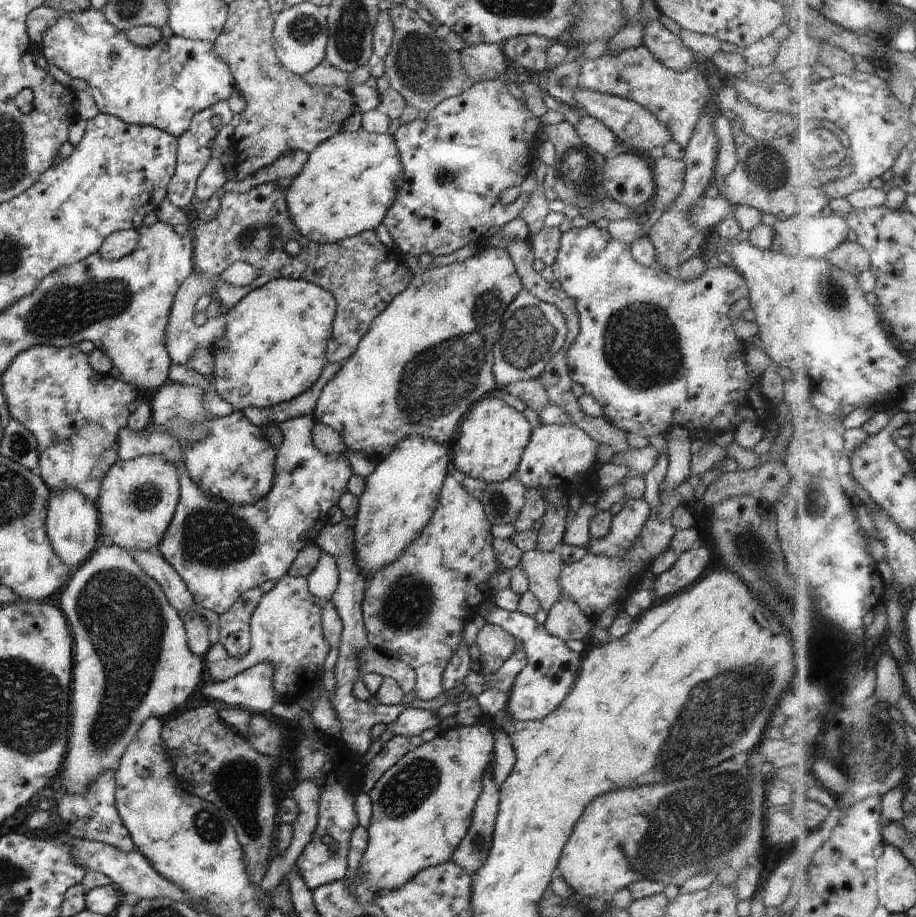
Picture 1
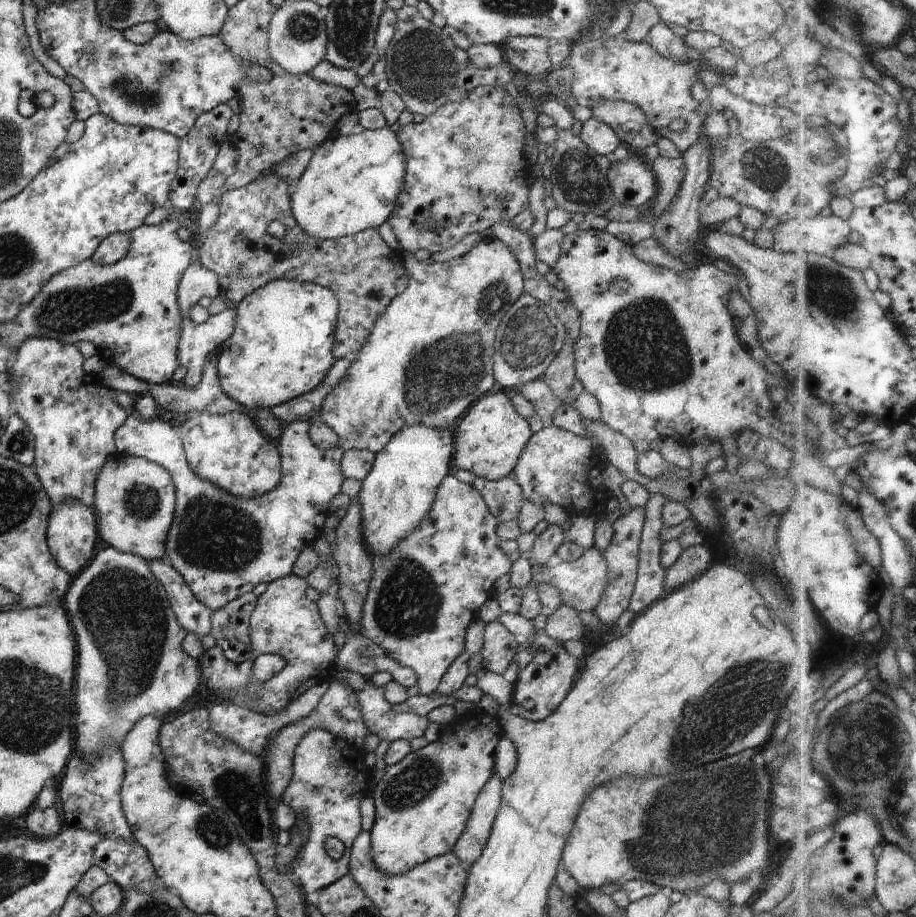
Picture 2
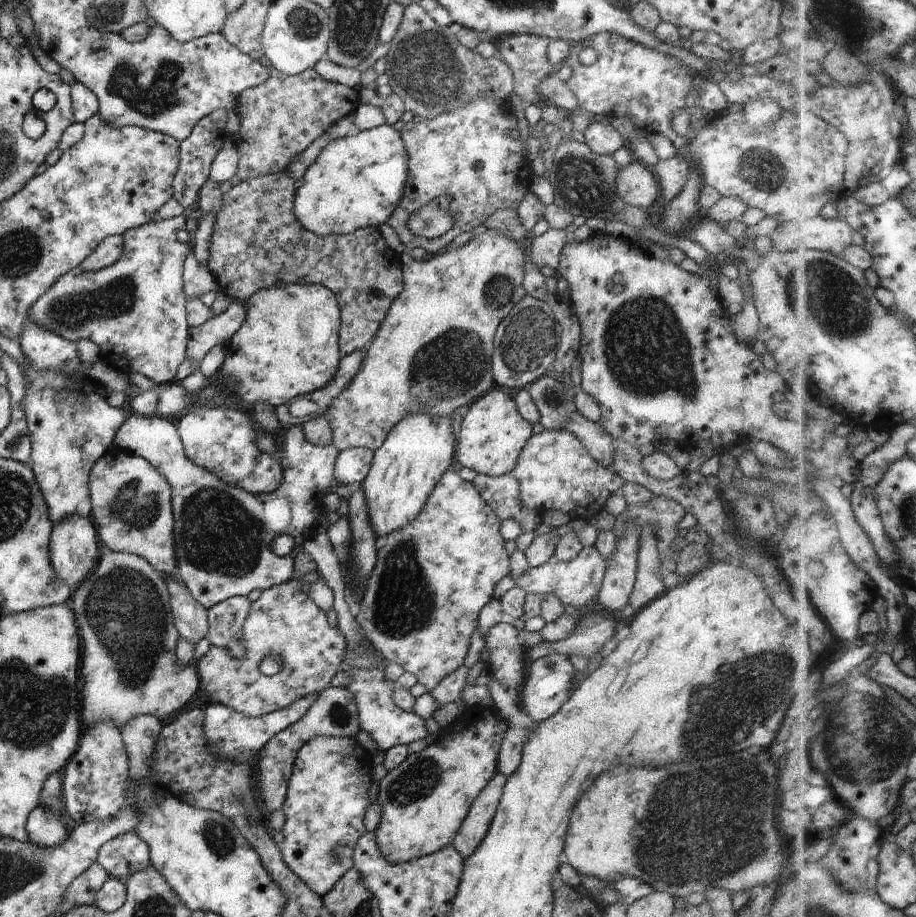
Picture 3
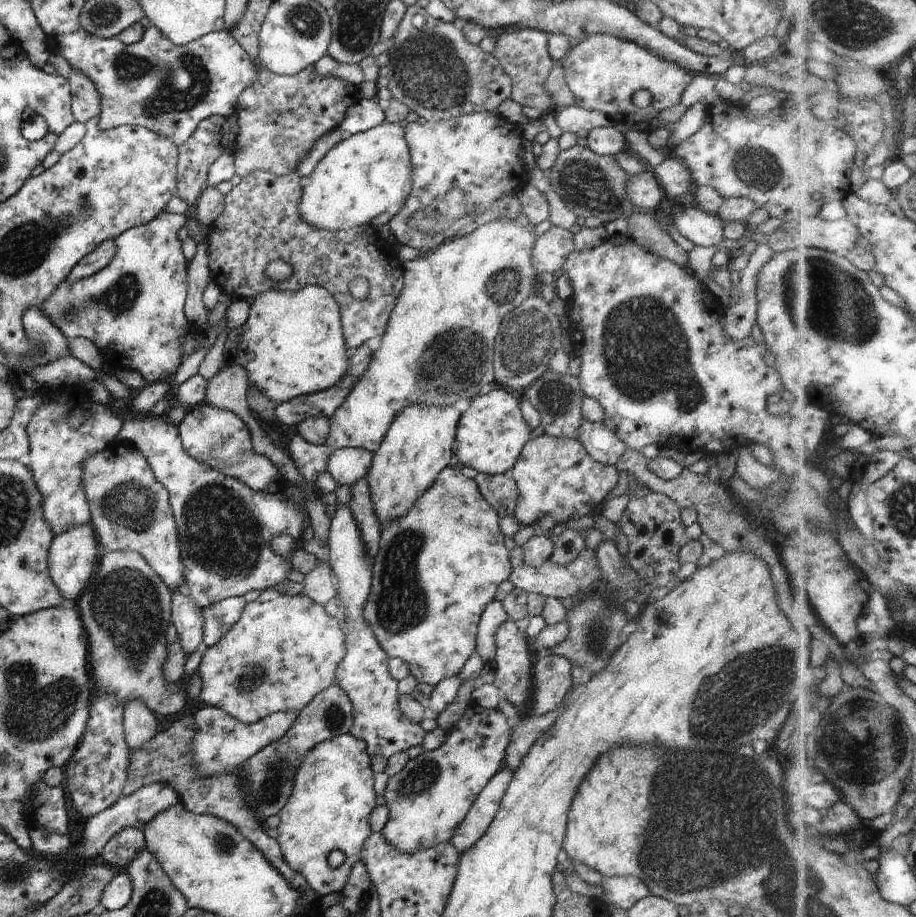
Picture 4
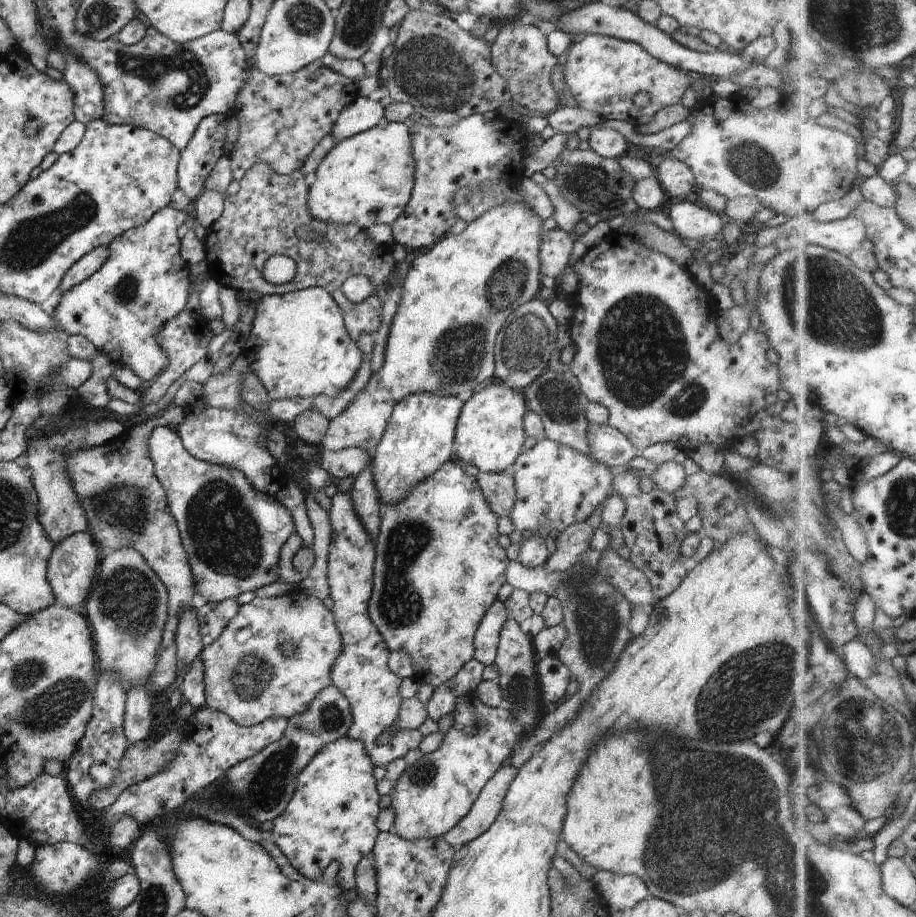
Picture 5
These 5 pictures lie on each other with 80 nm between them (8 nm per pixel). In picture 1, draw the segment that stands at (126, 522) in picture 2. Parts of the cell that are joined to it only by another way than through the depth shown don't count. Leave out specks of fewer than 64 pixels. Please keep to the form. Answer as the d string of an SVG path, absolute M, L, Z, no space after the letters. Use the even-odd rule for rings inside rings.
M158 453L155 455L140 455L127 461L120 459L104 475L99 497L96 500L100 532L103 536L110 536L114 545L121 546L128 552L144 549L158 553L157 546L160 544L164 531L168 528L178 506L179 488L179 468Z

